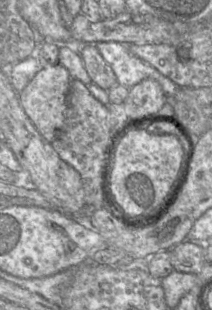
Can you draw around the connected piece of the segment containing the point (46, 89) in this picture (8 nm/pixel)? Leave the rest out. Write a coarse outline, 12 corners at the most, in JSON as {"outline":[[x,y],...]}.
{"outline":[[43,67],[18,94],[48,142],[63,126],[71,80]]}

